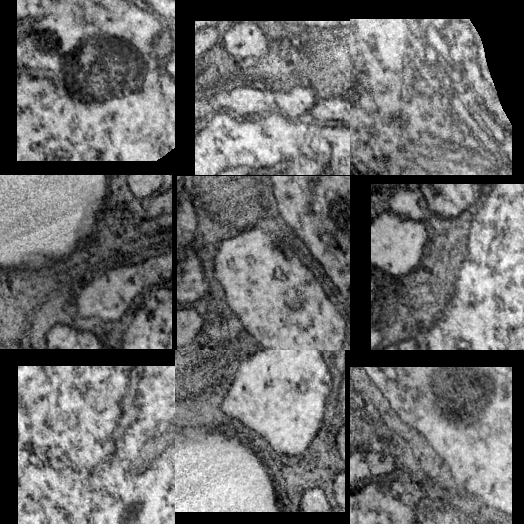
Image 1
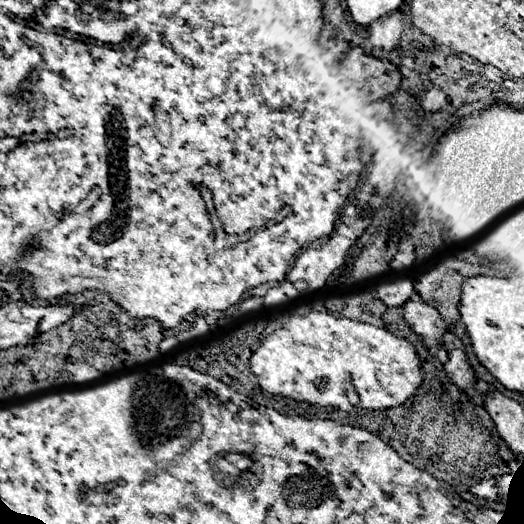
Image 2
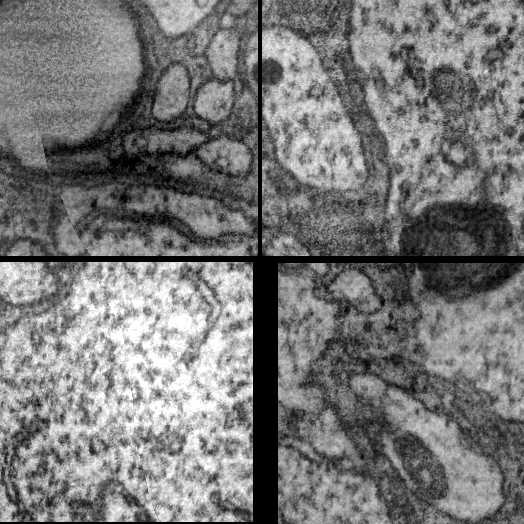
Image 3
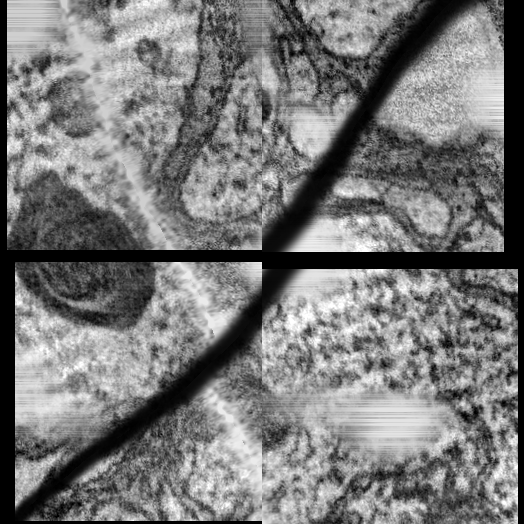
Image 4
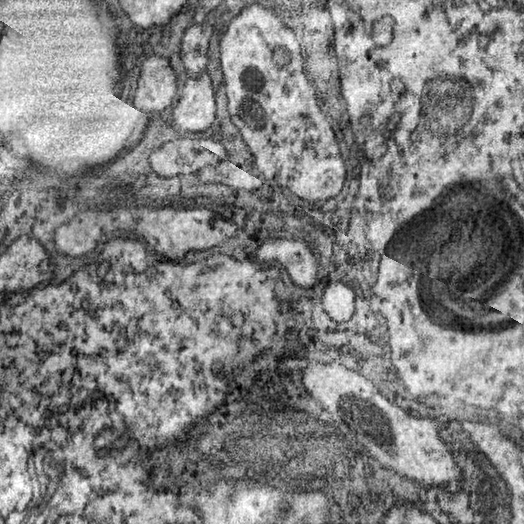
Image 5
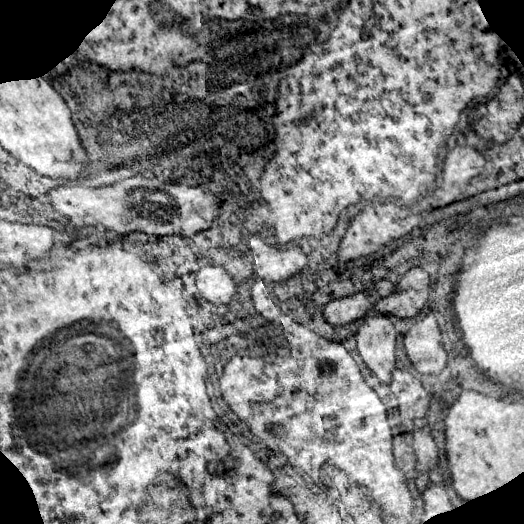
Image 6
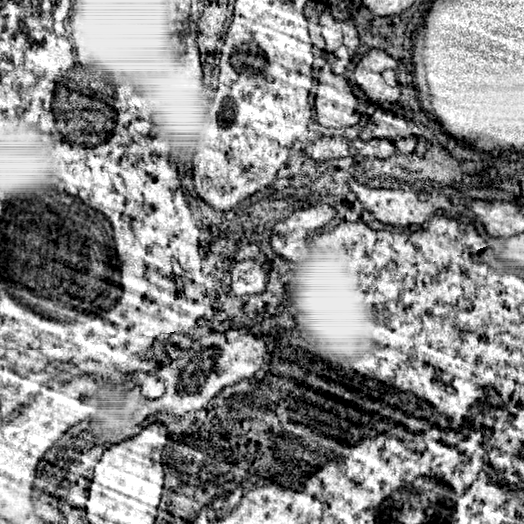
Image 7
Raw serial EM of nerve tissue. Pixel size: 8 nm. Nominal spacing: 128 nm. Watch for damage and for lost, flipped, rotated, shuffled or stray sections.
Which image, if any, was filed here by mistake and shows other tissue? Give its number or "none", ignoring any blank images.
none

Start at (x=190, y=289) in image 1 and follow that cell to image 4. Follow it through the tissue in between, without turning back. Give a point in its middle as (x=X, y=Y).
(x=302, y=81)

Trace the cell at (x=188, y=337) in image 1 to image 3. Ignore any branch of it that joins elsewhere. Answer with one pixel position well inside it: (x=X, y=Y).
(x=215, y=101)

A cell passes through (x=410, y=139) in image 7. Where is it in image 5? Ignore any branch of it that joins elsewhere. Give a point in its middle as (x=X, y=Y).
(x=181, y=156)

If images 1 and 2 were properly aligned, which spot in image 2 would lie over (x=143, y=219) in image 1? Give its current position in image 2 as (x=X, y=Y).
(x=396, y=254)

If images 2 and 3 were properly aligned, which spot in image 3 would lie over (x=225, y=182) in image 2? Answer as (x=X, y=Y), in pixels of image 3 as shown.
(x=184, y=344)

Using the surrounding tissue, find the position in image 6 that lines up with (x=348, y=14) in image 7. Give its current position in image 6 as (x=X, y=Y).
(x=437, y=420)

